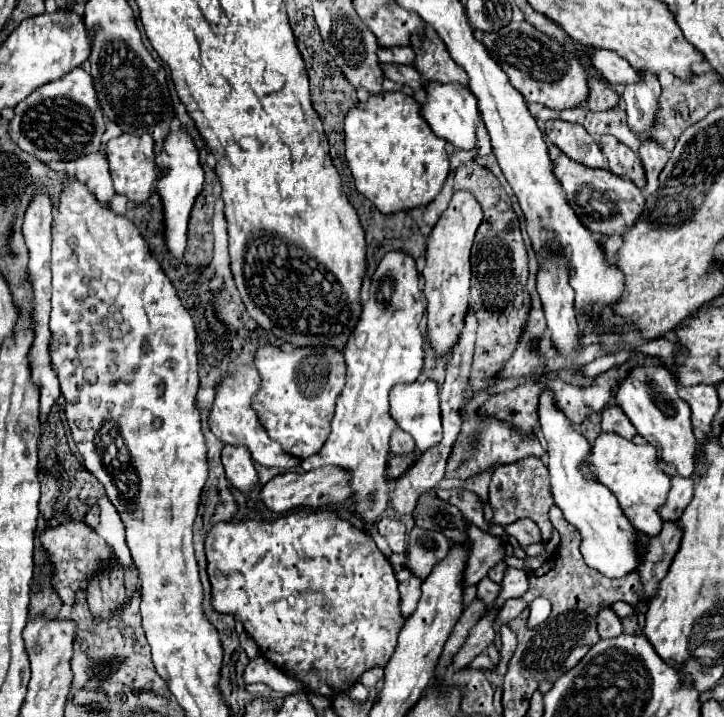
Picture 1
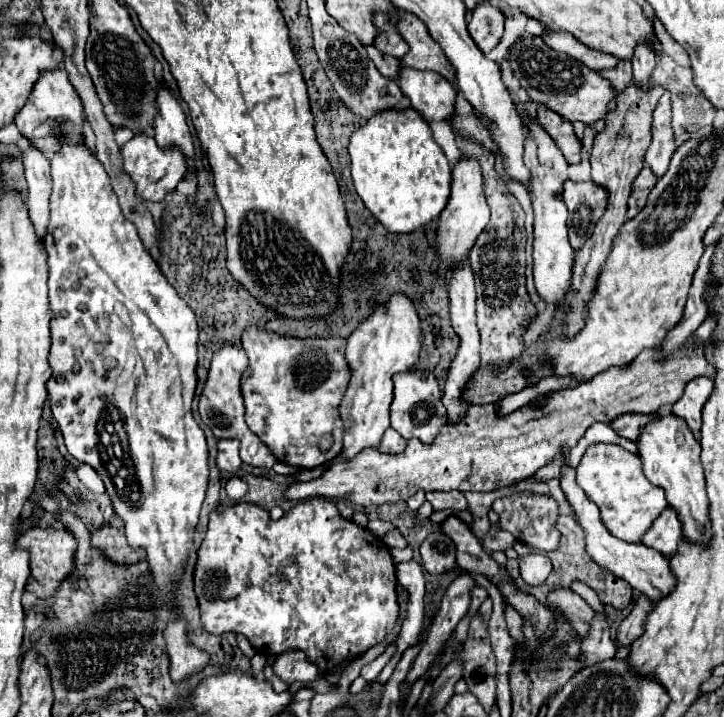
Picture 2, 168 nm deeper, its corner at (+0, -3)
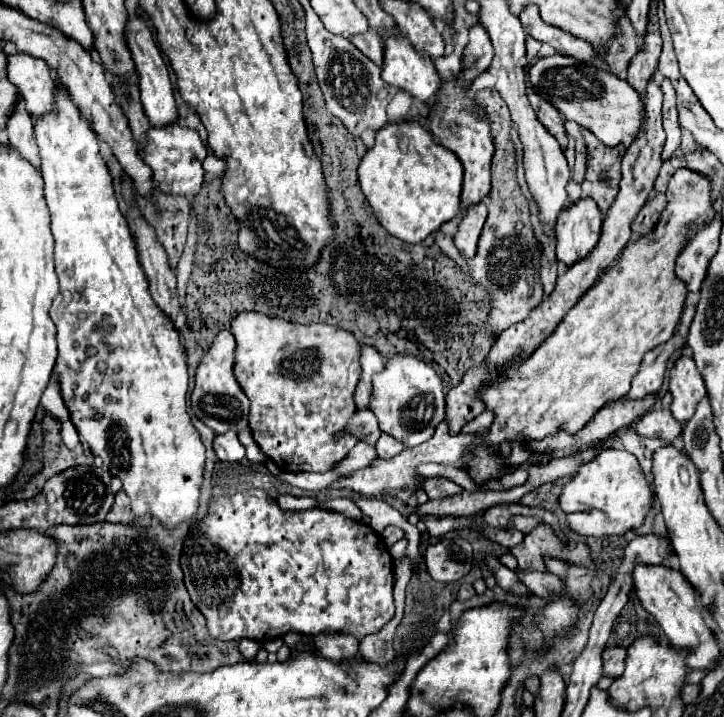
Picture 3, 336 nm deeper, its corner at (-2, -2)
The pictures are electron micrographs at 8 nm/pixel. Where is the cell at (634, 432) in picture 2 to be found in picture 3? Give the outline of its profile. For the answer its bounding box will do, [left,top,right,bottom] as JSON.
[631,408,683,442]

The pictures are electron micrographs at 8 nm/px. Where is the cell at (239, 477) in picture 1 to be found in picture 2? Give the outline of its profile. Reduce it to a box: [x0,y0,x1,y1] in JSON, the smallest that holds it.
[217,439,241,471]

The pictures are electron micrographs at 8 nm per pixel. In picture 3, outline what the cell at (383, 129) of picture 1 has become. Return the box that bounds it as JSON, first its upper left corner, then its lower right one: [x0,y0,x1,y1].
[357,122,463,244]

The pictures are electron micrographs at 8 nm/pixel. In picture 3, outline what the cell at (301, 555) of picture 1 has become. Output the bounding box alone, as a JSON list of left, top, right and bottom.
[181,488,395,642]

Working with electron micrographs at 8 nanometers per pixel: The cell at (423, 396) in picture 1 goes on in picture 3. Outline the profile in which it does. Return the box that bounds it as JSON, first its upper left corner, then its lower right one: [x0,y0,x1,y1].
[369,356,445,448]

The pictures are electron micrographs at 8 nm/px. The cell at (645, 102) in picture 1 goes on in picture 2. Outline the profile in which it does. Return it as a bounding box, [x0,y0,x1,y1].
[631,41,653,87]

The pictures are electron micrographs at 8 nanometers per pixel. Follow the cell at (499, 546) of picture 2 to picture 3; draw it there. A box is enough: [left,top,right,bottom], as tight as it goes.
[425,516,457,536]

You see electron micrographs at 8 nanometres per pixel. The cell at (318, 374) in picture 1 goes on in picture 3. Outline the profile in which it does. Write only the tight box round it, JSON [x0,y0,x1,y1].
[231,312,361,472]

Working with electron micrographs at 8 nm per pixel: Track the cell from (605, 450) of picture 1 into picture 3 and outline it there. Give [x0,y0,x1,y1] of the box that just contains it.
[559,450,655,536]

